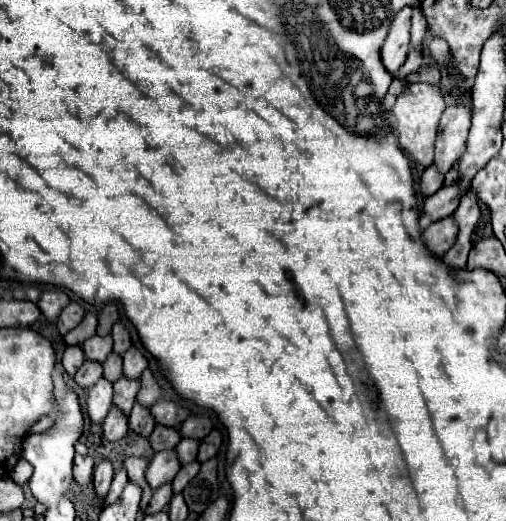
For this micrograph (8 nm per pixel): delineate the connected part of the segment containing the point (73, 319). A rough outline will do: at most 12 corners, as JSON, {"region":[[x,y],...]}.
{"region":[[78,302],[62,310],[58,318],[60,334],[76,328],[84,318],[84,308]]}

